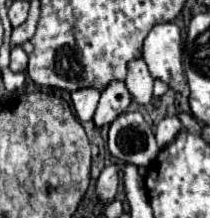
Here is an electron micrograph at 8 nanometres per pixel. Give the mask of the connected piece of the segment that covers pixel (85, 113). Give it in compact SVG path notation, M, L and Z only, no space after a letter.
M94 88L72 92L72 106L74 106L78 120L82 120L82 122L92 120L96 106L98 106L98 98L100 98L100 92Z

